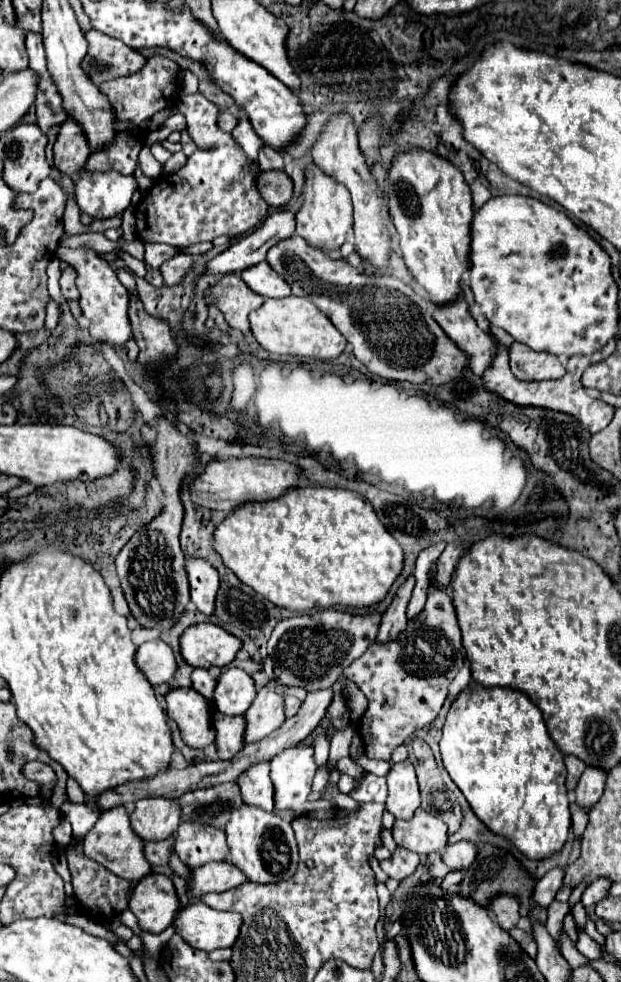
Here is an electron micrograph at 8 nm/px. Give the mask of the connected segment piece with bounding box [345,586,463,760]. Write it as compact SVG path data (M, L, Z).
M429 586L429 598L423 612L407 624L407 630L399 634L399 640L389 642L387 646L371 644L369 650L345 670L345 676L353 680L369 700L369 708L363 714L359 728L367 756L389 760L391 752L415 730L429 726L437 718L447 698L449 684L461 666L461 632L453 602L441 588Z

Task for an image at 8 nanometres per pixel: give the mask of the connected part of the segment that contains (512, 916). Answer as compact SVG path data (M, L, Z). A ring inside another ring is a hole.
M511 896L495 898L495 902L491 902L491 912L495 914L495 920L499 922L501 928L511 930L511 926L513 926L513 928L521 928L527 934L533 934L529 920L519 914L519 904L515 898L511 898Z

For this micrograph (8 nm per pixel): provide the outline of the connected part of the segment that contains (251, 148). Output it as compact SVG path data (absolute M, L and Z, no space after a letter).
M239 110L237 120L239 120L239 126L233 130L233 138L235 138L235 142L241 146L241 150L245 152L245 156L247 156L255 166L259 166L257 152L259 152L259 148L263 146L263 142L261 142L261 138L253 132L253 128L247 126L249 120L247 120L247 116L245 116L243 110Z

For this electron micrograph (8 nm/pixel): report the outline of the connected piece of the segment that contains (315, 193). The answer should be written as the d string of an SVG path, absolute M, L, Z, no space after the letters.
M317 166L307 168L305 186L301 192L301 208L297 210L297 236L305 238L311 246L331 252L341 248L347 232L353 228L353 206L345 186L337 184L331 176L323 174Z

